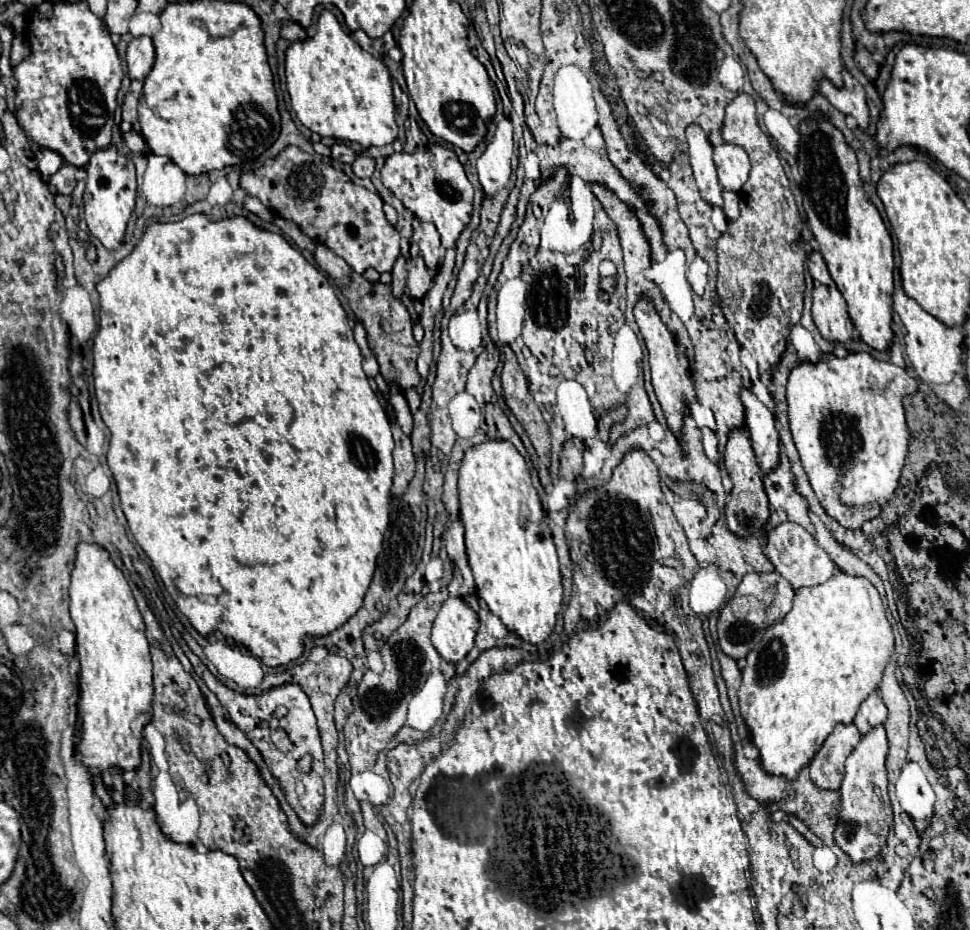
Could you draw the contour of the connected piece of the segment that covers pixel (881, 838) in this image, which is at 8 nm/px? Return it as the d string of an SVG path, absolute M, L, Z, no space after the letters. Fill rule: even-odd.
M877 725L861 737L857 747L845 761L845 777L839 789L841 811L837 817L839 823L835 829L835 843L851 857L853 863L877 857L887 839L887 831L893 823L893 809L887 795L885 755L887 755L887 733L883 725Z

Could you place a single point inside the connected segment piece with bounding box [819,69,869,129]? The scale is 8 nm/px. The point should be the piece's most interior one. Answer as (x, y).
(850, 98)

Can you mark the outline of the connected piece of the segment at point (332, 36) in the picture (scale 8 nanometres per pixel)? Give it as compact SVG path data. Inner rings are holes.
M329 11L321 13L317 25L315 37L293 43L285 59L287 91L299 121L321 137L357 141L363 147L393 143L397 123L391 77L385 63L363 51Z

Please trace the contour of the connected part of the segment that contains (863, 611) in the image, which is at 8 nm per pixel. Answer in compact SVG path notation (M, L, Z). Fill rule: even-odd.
M837 571L833 579L817 587L797 589L793 609L779 623L771 625L753 651L749 651L739 687L741 715L753 733L763 769L771 775L795 779L801 767L819 751L833 727L837 723L851 723L861 701L879 687L893 647L895 635L891 623L887 621L881 595L869 579Z

